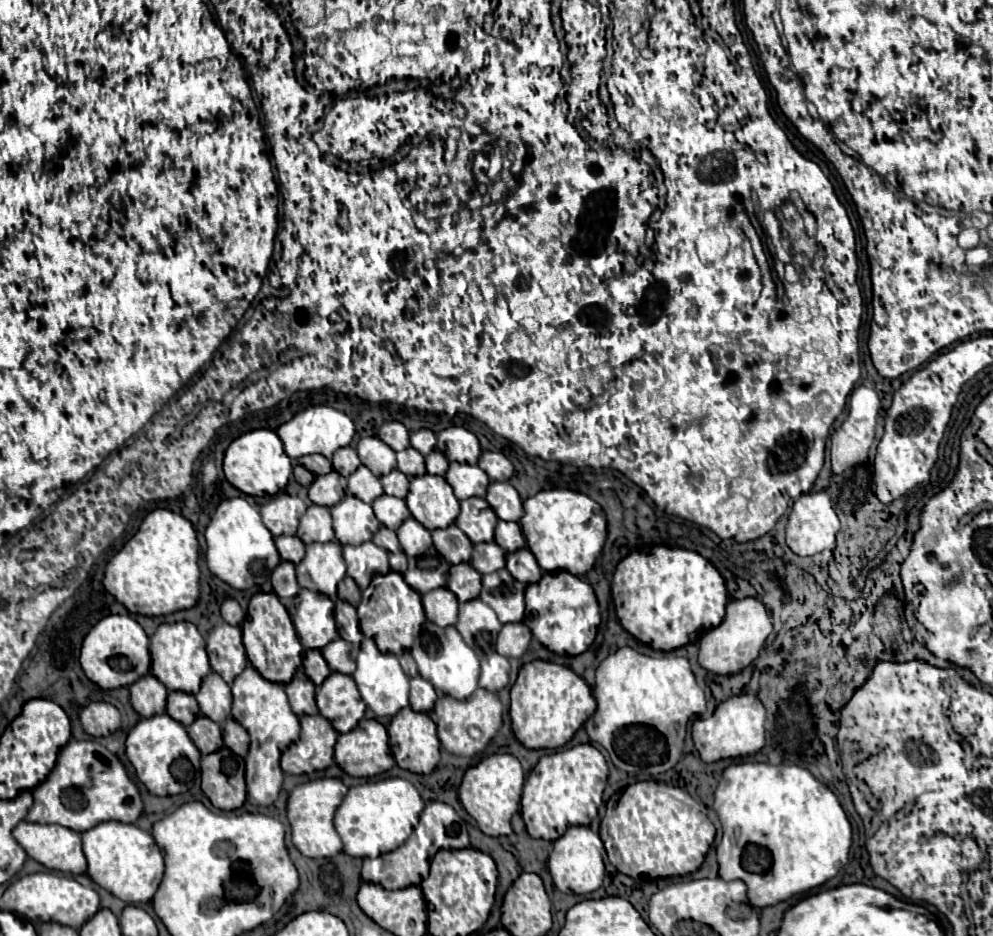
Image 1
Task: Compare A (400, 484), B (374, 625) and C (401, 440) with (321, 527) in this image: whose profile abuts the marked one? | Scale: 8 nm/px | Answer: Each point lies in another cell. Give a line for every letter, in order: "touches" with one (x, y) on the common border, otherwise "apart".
A: apart
B: apart
C: apart

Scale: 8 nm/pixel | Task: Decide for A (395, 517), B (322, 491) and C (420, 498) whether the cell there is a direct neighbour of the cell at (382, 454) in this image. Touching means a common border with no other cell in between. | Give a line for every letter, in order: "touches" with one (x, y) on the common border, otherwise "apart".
A: apart
B: apart
C: apart

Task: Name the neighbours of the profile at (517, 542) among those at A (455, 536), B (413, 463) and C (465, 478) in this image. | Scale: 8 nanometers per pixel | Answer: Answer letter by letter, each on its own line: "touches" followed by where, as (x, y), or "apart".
A: apart
B: apart
C: apart

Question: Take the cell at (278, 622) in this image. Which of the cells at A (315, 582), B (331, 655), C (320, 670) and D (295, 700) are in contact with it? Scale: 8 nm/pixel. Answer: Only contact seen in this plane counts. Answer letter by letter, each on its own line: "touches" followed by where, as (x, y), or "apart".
A: apart
B: apart
C: touches (302, 658)
D: touches (293, 677)

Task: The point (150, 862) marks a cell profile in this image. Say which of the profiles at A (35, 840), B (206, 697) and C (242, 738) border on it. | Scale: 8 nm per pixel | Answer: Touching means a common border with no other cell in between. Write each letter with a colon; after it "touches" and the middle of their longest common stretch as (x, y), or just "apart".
A: touches (83, 853)
B: apart
C: apart

